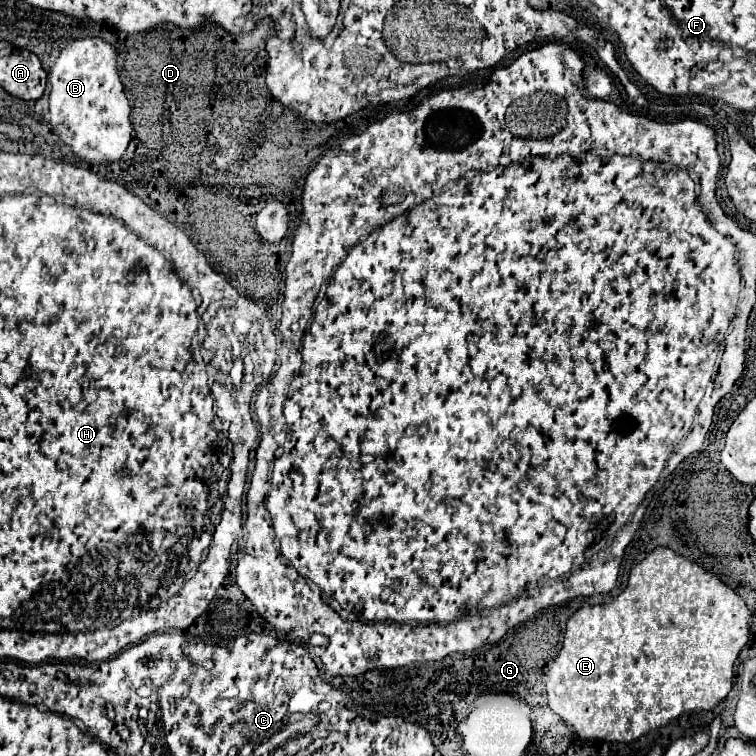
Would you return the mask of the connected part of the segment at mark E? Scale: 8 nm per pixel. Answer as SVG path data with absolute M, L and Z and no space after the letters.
M657 548L631 570L627 588L611 604L583 606L569 618L563 648L561 648L559 656L549 664L549 672L547 672L549 708L557 716L561 716L567 724L571 724L575 728L575 732L579 734L579 738L605 740L605 742L633 742L633 740L641 738L643 734L649 734L651 730L659 730L659 728L667 726L671 720L679 718L683 714L683 708L685 708L685 714L709 712L719 702L723 702L727 698L727 694L731 692L733 664L735 664L741 648L749 642L749 618L751 618L751 612L747 610L745 602L729 586L725 586L721 580L717 580L717 576L713 576L711 572L685 560L683 556L675 554L669 548Z

